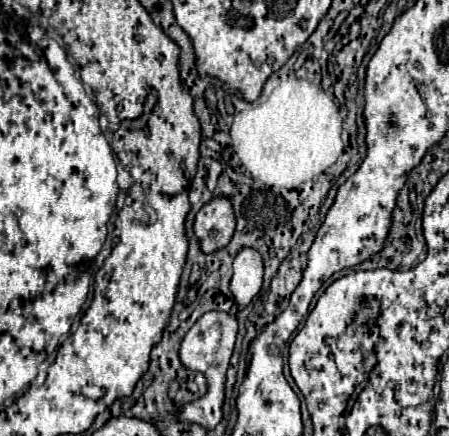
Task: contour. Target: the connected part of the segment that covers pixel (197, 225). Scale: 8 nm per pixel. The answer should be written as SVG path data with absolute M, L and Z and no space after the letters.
M212 198L200 208L194 218L194 234L204 254L212 254L224 248L236 228L232 204L226 198Z

